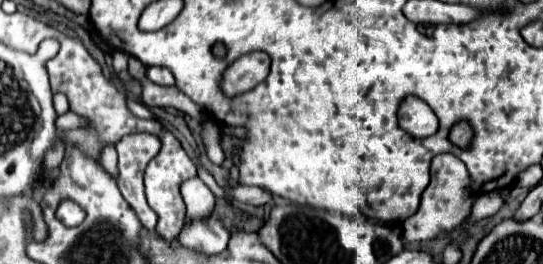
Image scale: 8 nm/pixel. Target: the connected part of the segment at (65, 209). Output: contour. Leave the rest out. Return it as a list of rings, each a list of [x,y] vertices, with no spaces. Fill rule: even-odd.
[[[63,201],[63,205],[59,205],[57,209],[57,219],[61,219],[67,227],[77,227],[79,223],[83,223],[85,211],[79,209],[79,205],[73,201]]]

